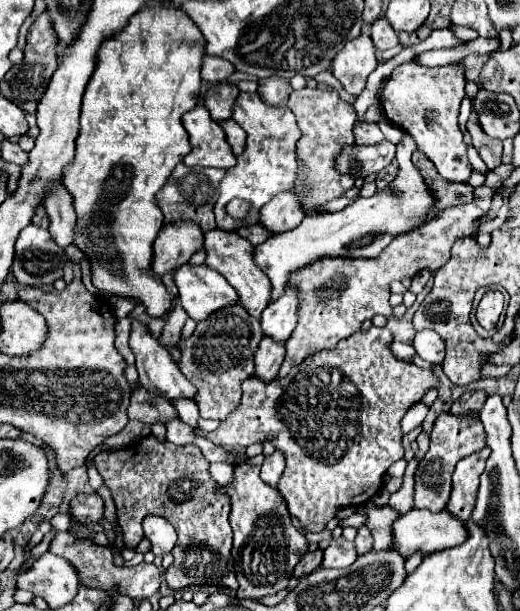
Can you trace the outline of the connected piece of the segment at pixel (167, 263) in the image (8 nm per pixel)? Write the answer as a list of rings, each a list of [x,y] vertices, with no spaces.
[[[177,221],[165,225],[153,245],[151,269],[155,275],[165,275],[185,265],[191,255],[203,245],[203,233],[197,223]]]

